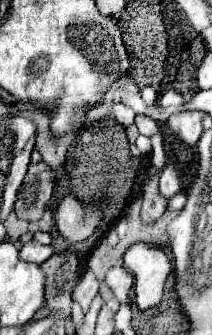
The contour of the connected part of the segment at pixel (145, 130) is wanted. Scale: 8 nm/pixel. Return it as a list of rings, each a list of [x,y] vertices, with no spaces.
[[[137,114],[137,116],[135,116],[135,124],[137,124],[139,132],[145,134],[145,136],[151,136],[151,134],[157,132],[157,124],[155,124],[151,118],[143,116],[143,114]]]

